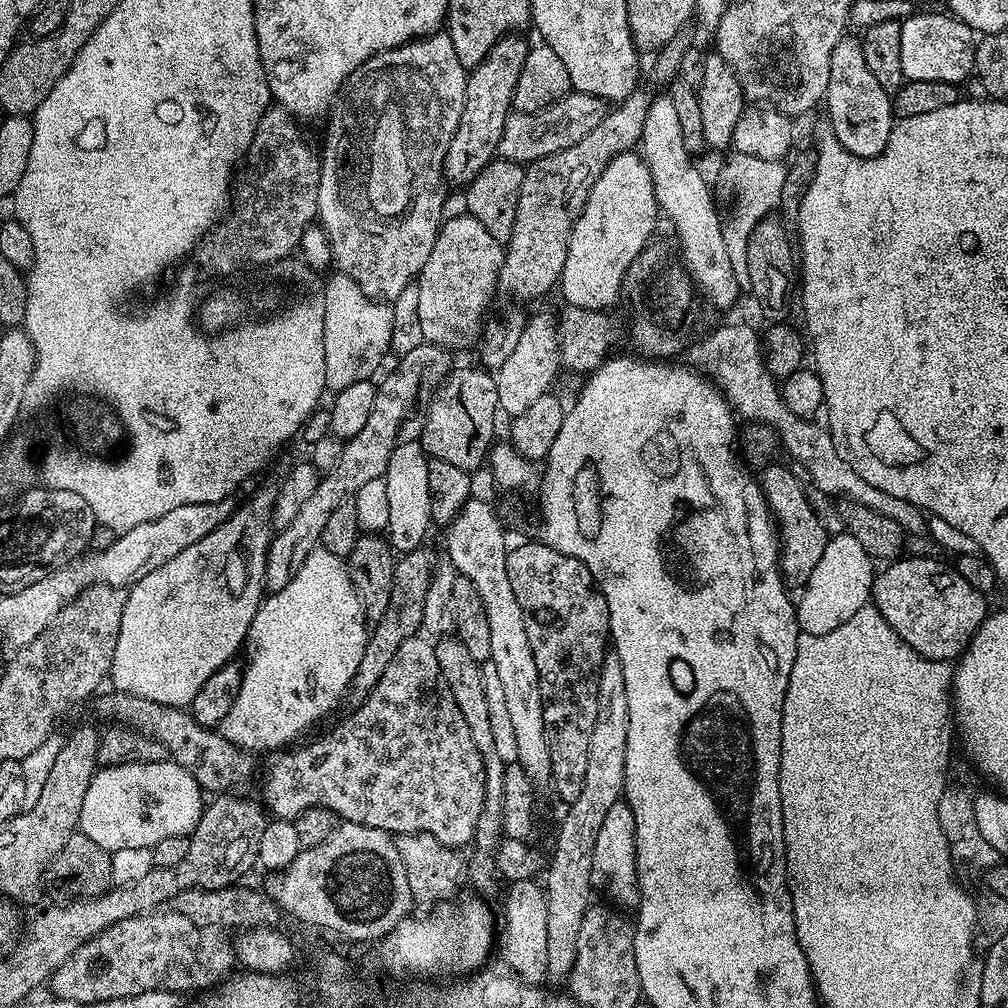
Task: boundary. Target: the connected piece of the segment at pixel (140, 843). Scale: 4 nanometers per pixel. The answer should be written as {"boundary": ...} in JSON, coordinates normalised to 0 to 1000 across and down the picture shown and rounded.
{"boundary":[[[170,752],[155,758],[112,758],[100,761],[89,776],[89,784],[85,784],[85,793],[81,795],[78,824],[85,831],[97,835],[97,839],[101,839],[101,843],[108,847],[117,843],[151,842],[154,837],[170,831],[172,827],[189,829],[194,824],[203,801],[204,790],[192,768],[174,758]]]}

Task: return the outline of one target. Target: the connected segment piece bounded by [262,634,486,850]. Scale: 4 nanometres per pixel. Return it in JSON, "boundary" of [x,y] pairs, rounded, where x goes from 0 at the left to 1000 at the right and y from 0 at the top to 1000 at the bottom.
{"boundary":[[[414,629],[399,637],[391,657],[383,661],[383,669],[375,673],[375,681],[348,705],[330,726],[315,731],[311,738],[294,747],[282,744],[275,749],[279,750],[262,770],[261,801],[273,813],[289,814],[305,802],[326,802],[346,817],[362,817],[398,829],[422,825],[453,843],[459,842],[459,837],[467,838],[480,799],[480,753],[466,732],[466,720],[462,720],[454,696],[440,678],[430,636]]]}

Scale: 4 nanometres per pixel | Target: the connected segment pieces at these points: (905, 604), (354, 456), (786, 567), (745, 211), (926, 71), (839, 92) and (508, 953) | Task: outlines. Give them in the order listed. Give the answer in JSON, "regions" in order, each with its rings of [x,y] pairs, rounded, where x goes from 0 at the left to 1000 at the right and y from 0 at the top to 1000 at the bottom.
{"regions":[[[[902,551],[900,554],[890,554],[877,563],[868,568],[865,576],[864,598],[883,617],[894,633],[911,649],[915,649],[924,655],[947,656],[955,648],[956,644],[966,633],[968,626],[974,621],[974,617],[982,609],[982,602],[978,596],[977,588],[966,585],[954,569],[950,569],[943,559],[936,560],[933,556],[927,556],[920,551]]],[[[422,339],[412,344],[407,351],[396,354],[395,361],[397,362],[381,378],[373,381],[371,407],[367,407],[367,416],[363,418],[363,423],[359,423],[359,427],[355,427],[355,431],[351,431],[351,435],[340,441],[335,460],[326,468],[318,471],[317,481],[313,483],[312,490],[308,490],[308,495],[300,502],[300,506],[296,506],[296,510],[292,510],[290,521],[287,524],[277,525],[271,531],[264,558],[264,583],[267,588],[279,587],[284,581],[284,577],[288,577],[288,573],[292,573],[292,569],[296,569],[300,558],[304,558],[304,554],[308,554],[310,547],[315,543],[319,534],[319,526],[322,524],[324,516],[327,515],[328,508],[333,503],[339,502],[341,496],[352,493],[353,488],[359,486],[359,482],[363,482],[363,478],[371,478],[371,474],[376,472],[381,473],[383,462],[387,458],[387,454],[392,452],[394,442],[406,431],[416,430],[419,424],[419,407],[424,406],[428,401],[433,386],[440,379],[440,374],[449,368],[450,360],[448,361],[448,357],[444,353],[447,353],[445,346]]],[[[758,466],[753,469],[754,485],[760,494],[762,504],[770,517],[774,534],[774,567],[783,580],[796,581],[808,569],[808,562],[812,562],[815,550],[819,550],[819,542],[823,531],[815,524],[812,514],[800,496],[797,483],[788,474],[785,466],[770,468]]],[[[727,150],[725,154],[726,156],[714,167],[712,194],[717,201],[718,198],[722,201],[722,214],[720,210],[716,221],[720,248],[724,248],[724,261],[728,263],[728,276],[732,276],[732,284],[735,288],[742,288],[744,287],[744,268],[740,268],[740,244],[752,220],[765,215],[771,209],[776,183],[782,168],[772,159],[748,157],[744,153],[736,153],[732,150]]],[[[913,10],[894,23],[895,69],[898,80],[923,78],[951,84],[965,74],[968,65],[969,33],[947,16],[934,12]]],[[[845,34],[838,35],[831,46],[827,46],[827,54],[823,56],[820,103],[820,122],[831,142],[840,151],[860,159],[877,152],[887,122],[886,96],[878,87],[871,85],[871,77],[863,73],[863,65],[859,65],[859,54],[855,54],[853,40],[845,37]]],[[[531,872],[510,874],[503,878],[504,886],[500,889],[500,921],[494,925],[494,944],[497,944],[498,955],[523,976],[536,978],[541,975],[542,969],[542,885],[539,880],[532,878]]]]}

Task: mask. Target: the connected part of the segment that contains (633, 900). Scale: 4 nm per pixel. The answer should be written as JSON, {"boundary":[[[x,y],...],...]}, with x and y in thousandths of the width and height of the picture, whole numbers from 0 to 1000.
{"boundary":[[[615,793],[605,800],[597,820],[593,823],[593,831],[589,834],[589,847],[585,851],[585,875],[592,886],[595,885],[600,894],[606,895],[612,902],[634,902],[635,880],[631,870],[631,820],[629,808],[623,795]]]}

